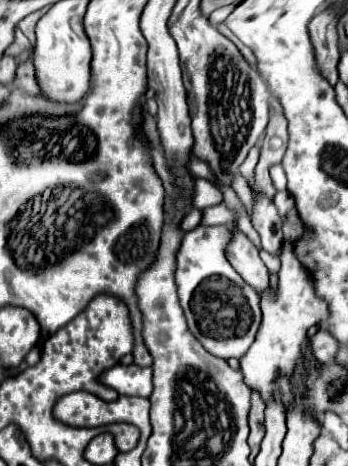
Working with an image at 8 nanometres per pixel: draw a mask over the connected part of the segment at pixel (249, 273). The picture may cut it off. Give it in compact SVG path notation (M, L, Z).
M234 231L234 237L228 245L228 261L242 275L242 279L248 285L252 285L258 293L266 291L270 287L268 269L266 269L264 261L260 259L258 249L240 231Z

